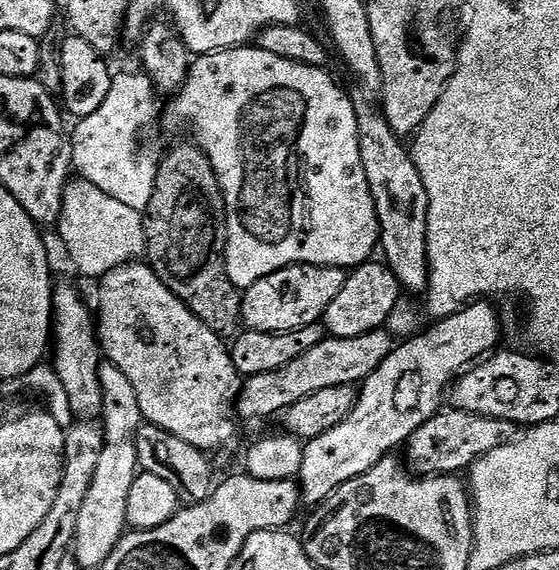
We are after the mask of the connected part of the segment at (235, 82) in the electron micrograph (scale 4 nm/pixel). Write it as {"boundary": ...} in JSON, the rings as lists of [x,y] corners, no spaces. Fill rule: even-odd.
{"boundary":[[[256,47],[224,49],[218,53],[198,56],[190,64],[185,88],[170,100],[174,100],[169,105],[170,115],[177,121],[185,121],[186,127],[193,132],[192,140],[211,159],[211,167],[221,184],[221,193],[225,197],[225,230],[227,231],[225,266],[231,283],[238,291],[250,289],[252,285],[259,283],[259,279],[280,269],[286,269],[289,265],[333,265],[337,269],[352,271],[368,262],[377,249],[377,240],[381,237],[383,221],[375,211],[367,175],[363,171],[355,107],[350,94],[348,92],[345,94],[333,82],[332,75],[327,72],[324,68],[295,63],[291,59],[271,55],[271,51],[263,51]]]}

